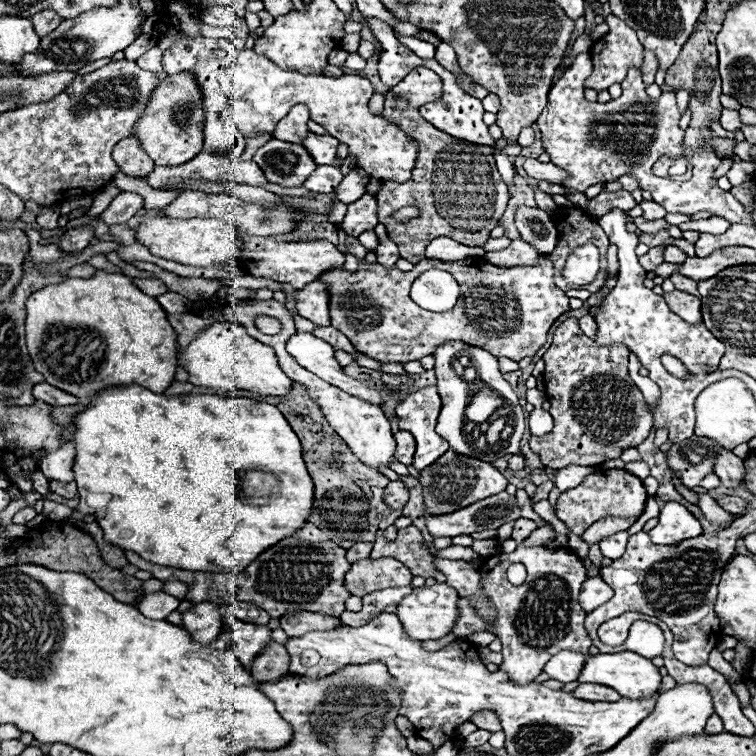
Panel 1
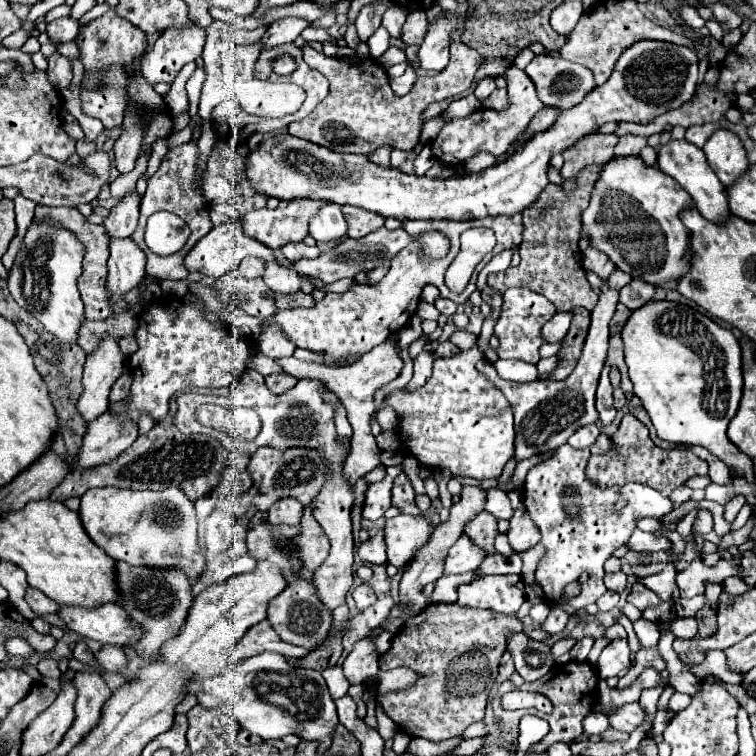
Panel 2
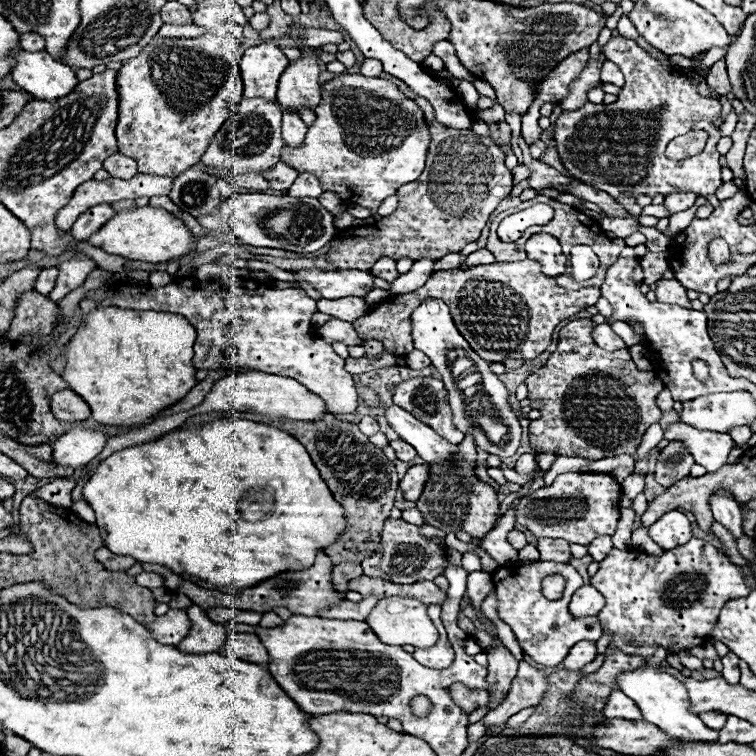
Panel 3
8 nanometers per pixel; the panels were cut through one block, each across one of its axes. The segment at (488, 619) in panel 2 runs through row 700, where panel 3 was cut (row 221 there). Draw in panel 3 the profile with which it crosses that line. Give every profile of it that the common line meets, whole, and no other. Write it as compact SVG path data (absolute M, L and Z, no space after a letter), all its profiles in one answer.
M416 98L424 110L426 124L432 134L426 170L416 182L404 184L398 190L400 206L394 214L380 222L340 232L326 254L336 270L370 270L376 260L388 256L400 258L430 258L440 260L446 254L460 252L466 244L480 238L488 216L512 190L512 174L504 166L504 152L492 138L478 136L474 130L446 128L436 122L434 110L426 98Z

